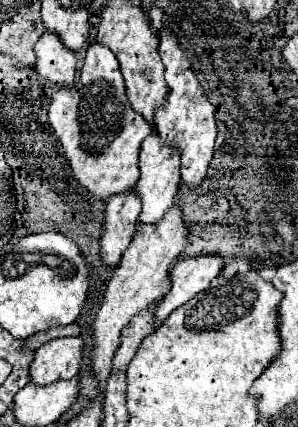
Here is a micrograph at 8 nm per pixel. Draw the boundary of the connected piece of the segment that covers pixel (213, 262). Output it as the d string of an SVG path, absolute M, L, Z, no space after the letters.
M217 252L181 258L171 270L171 290L157 308L157 324L163 324L163 320L175 308L191 300L195 294L203 292L211 284L211 280L221 272L221 268L223 256Z

